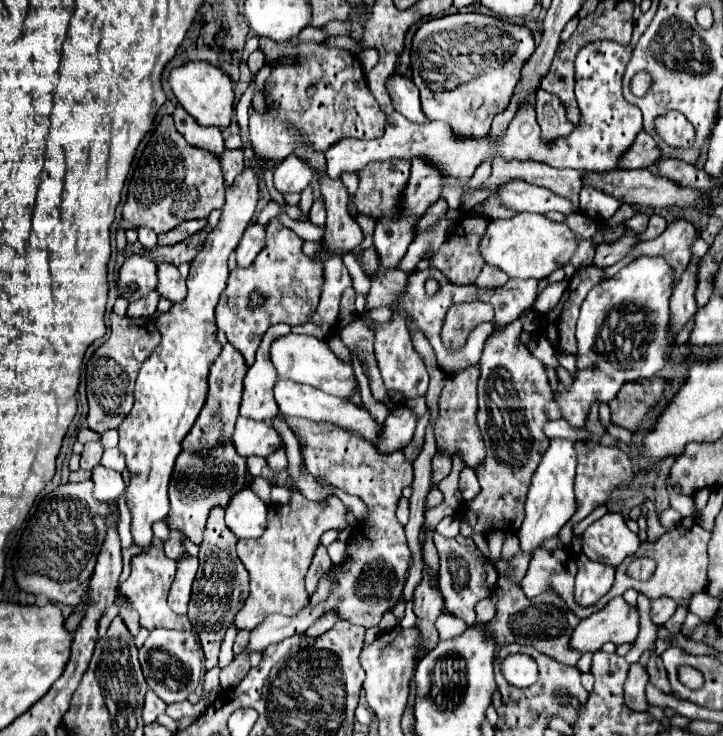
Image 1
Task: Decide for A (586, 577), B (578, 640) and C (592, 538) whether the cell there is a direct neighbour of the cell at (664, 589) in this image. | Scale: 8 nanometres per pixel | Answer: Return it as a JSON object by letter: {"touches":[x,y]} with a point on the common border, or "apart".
{"A":{"touches":[608,589]},"B":{"touches":[602,607]},"C":{"touches":[629,555]}}

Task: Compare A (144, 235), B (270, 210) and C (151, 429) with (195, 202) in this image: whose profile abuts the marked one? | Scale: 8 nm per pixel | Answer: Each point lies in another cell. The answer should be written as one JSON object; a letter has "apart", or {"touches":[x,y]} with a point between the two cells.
{"A":{"touches":[149,229]},"B":"apart","C":{"touches":[224,197]}}

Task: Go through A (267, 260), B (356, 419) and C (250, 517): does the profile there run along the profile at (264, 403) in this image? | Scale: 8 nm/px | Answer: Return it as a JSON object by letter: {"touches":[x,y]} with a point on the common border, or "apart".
{"A":{"touches":[262,337]},"B":{"touches":[275,398]},"C":"apart"}

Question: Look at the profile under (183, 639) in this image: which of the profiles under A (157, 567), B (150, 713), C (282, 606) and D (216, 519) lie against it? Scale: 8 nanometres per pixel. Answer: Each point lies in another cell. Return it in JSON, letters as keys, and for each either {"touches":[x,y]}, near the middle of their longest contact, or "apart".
{"A":{"touches":[170,628]},"B":{"touches":[159,696]},"C":"apart","D":{"touches":[198,637]}}

